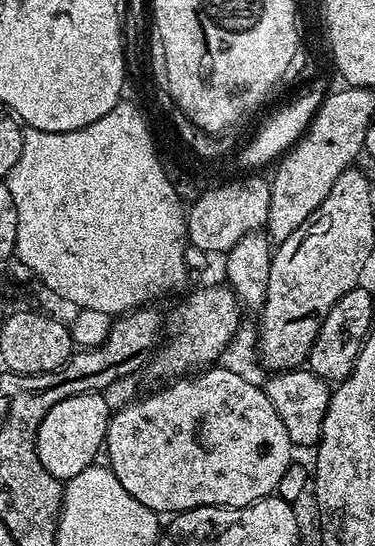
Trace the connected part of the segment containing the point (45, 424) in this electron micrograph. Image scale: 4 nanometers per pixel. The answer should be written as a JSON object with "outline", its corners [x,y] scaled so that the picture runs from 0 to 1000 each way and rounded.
{"outline":[[[269,718],[179,725],[157,733],[157,740],[139,744],[125,762],[115,762],[99,786],[99,833],[115,857],[125,857],[136,872],[181,879],[211,872],[221,857],[261,844],[280,815],[296,764],[296,742],[291,744],[280,727]]]}

